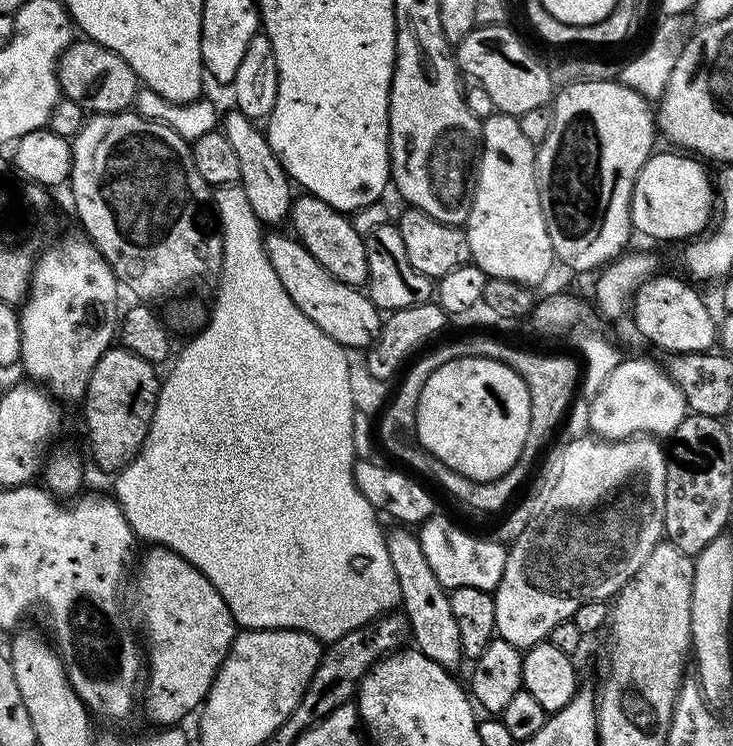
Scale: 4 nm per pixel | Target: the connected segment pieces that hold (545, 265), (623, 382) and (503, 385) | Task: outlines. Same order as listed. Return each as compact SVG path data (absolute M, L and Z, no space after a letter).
M492 114L482 124L482 147L476 169L476 193L466 225L470 242L471 263L476 264L488 278L506 278L529 286L537 286L548 276L554 265L550 234L546 230L546 218L542 214L540 191L536 181L537 145L522 134L522 126L515 116Z
M621 359L614 370L602 382L602 386L591 397L592 405L588 408L588 424L597 437L606 440L625 440L627 436L639 436L647 434L657 438L671 437L678 430L678 426L689 415L688 403L684 401L682 390L678 390L676 383L668 376L663 367L660 368L652 360L628 360Z
M459 356L446 362L446 366L438 366L426 378L422 394L418 394L416 439L420 447L445 468L471 480L490 482L509 472L526 446L529 430L530 394L526 382L510 366L485 356Z

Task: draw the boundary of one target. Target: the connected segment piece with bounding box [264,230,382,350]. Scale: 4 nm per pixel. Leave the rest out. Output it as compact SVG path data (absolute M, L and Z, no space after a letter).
M280 230L269 231L264 237L264 249L270 258L270 266L274 266L274 274L278 274L278 282L286 286L286 294L290 294L294 306L344 349L371 348L382 327L381 309L360 288L338 282L304 249L295 235L287 235L283 236Z

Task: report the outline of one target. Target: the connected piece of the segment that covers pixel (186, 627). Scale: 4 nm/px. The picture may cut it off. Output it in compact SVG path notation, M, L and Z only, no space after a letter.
M159 546L149 547L148 557L141 562L140 568L144 573L137 578L136 584L140 587L140 600L145 604L144 608L144 624L150 631L156 634L156 641L152 644L152 649L146 652L146 687L142 692L142 708L148 711L148 716L154 723L160 724L156 726L176 726L181 723L183 716L188 716L197 711L203 705L205 698L208 696L210 686L214 682L214 678L218 674L218 670L222 666L222 662L226 658L226 654L230 650L232 640L236 637L238 625L236 620L230 614L230 606L226 606L226 602L222 598L222 594L218 594L218 590L212 585L207 578L190 562L186 562L186 558L182 558L176 552L171 552L168 548Z

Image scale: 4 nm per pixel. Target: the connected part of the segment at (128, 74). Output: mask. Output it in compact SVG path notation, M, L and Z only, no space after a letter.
M87 38L73 39L72 43L61 52L59 60L56 61L56 77L60 83L63 99L78 102L78 106L82 106L85 113L88 114L127 112L135 105L136 93L142 87L140 79L134 74L134 70L130 70L128 63L122 58L118 58L118 54L114 54L114 50Z

